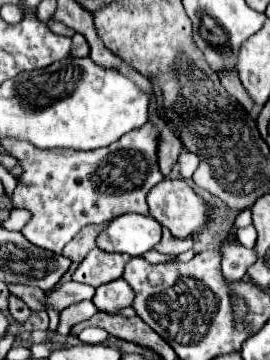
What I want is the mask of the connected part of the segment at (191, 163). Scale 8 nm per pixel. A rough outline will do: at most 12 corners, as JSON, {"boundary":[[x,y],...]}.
{"boundary":[[184,149],[178,159],[184,179],[192,177],[198,157]]}

